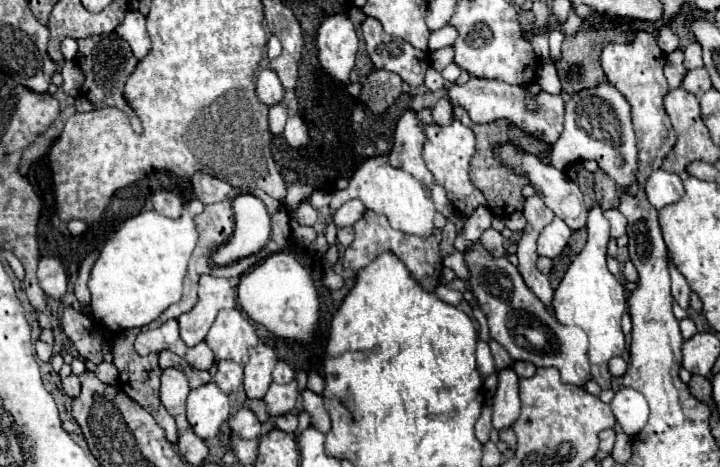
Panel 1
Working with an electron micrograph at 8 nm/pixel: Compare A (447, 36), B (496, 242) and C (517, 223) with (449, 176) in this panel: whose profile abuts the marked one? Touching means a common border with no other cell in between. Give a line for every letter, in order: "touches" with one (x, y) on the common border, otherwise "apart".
A: apart
B: apart
C: apart

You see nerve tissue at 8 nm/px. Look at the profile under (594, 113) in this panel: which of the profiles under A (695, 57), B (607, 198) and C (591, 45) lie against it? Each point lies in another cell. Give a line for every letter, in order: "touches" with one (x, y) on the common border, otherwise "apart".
A: apart
B: touches (610, 177)
C: touches (587, 88)

